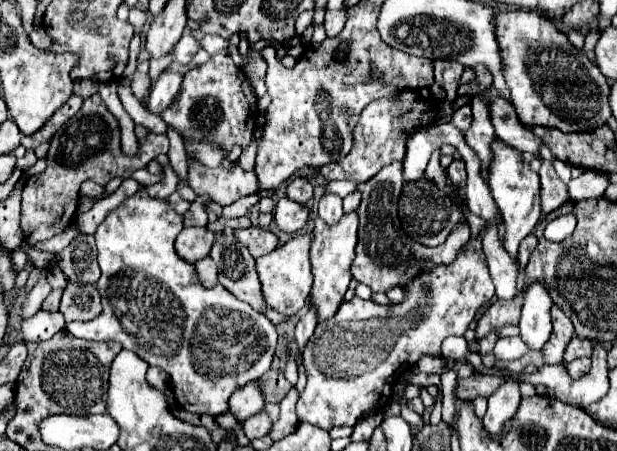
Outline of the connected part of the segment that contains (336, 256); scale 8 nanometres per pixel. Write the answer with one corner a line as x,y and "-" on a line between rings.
350,212
340,218
338,224
326,226
322,218
314,220
314,238
310,246
310,262
312,262
312,274
314,274
314,284
310,292
310,302
318,310
318,320
332,318
338,306
344,300
344,294
348,290
348,284
352,280
350,274
350,264
354,260
354,246
356,246
356,230
358,230
358,214

